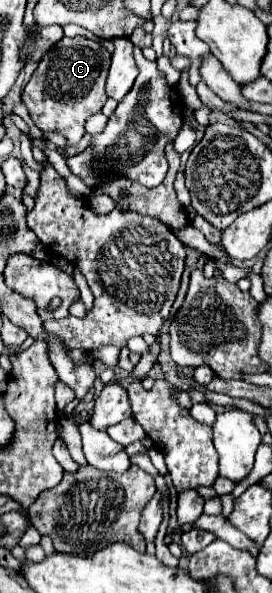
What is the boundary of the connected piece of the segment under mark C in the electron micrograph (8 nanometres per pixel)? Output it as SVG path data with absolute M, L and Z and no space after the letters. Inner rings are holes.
M77 35L77 37L63 37L61 41L57 41L43 55L35 73L31 75L29 83L23 89L23 103L27 105L29 115L35 121L35 125L43 129L43 133L61 133L67 139L67 145L77 145L81 137L85 135L85 121L89 119L89 115L99 113L109 97L105 91L109 61L111 61L111 53L93 39Z

